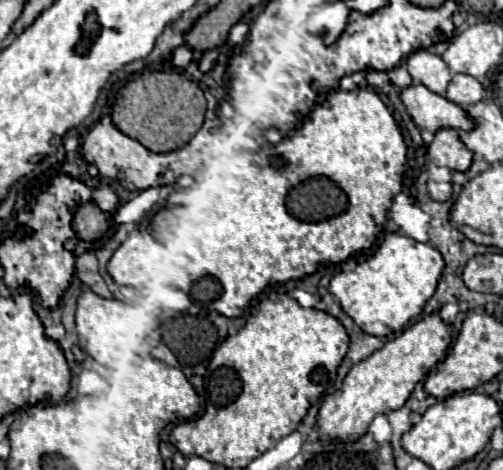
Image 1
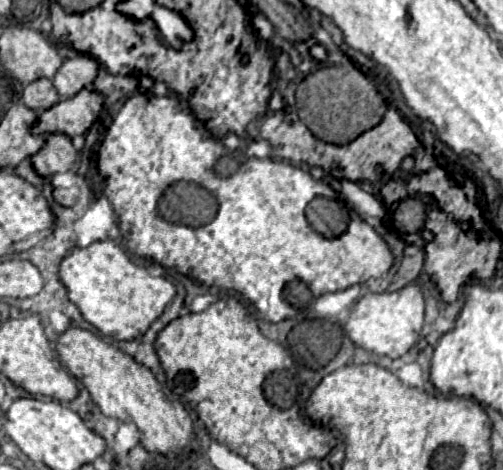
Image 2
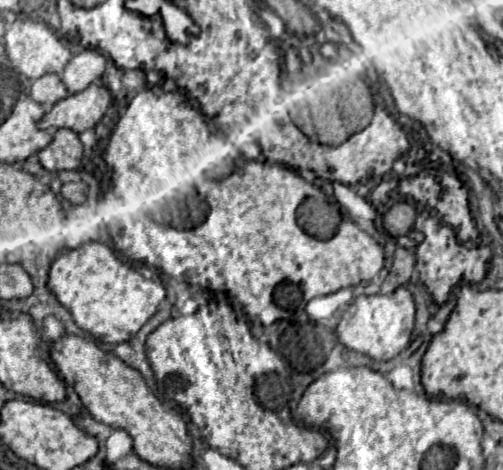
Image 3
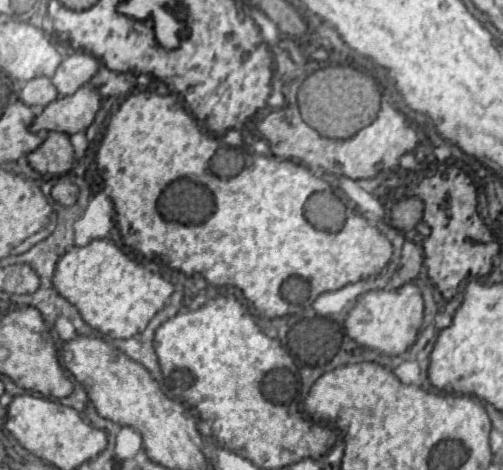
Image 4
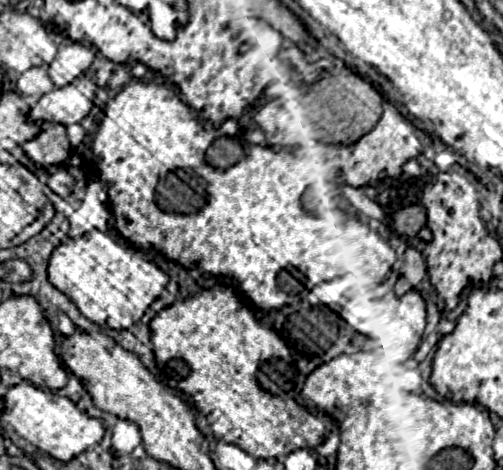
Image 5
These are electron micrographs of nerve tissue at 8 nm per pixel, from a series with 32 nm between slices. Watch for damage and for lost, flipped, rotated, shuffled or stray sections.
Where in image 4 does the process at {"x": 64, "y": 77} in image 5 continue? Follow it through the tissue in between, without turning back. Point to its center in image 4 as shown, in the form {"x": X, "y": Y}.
{"x": 77, "y": 69}

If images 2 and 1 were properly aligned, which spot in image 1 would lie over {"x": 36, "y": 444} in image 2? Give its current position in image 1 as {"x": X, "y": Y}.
{"x": 469, "y": 438}

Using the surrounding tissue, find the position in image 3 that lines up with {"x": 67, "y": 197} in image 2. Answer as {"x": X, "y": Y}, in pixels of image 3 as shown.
{"x": 76, "y": 194}

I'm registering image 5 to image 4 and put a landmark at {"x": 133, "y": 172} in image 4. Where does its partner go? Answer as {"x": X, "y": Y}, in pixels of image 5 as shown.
{"x": 130, "y": 163}

